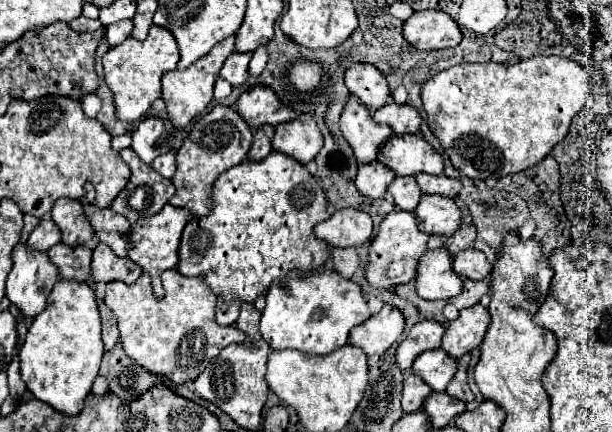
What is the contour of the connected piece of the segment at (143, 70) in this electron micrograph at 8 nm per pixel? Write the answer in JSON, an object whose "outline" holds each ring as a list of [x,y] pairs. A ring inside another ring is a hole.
{"outline":[[[158,25],[150,27],[150,33],[144,41],[136,41],[128,37],[122,45],[112,47],[104,57],[104,81],[112,91],[116,117],[122,121],[136,121],[140,119],[150,105],[160,97],[160,79],[166,71],[174,69],[180,59],[178,45],[170,31],[160,29]]]}

